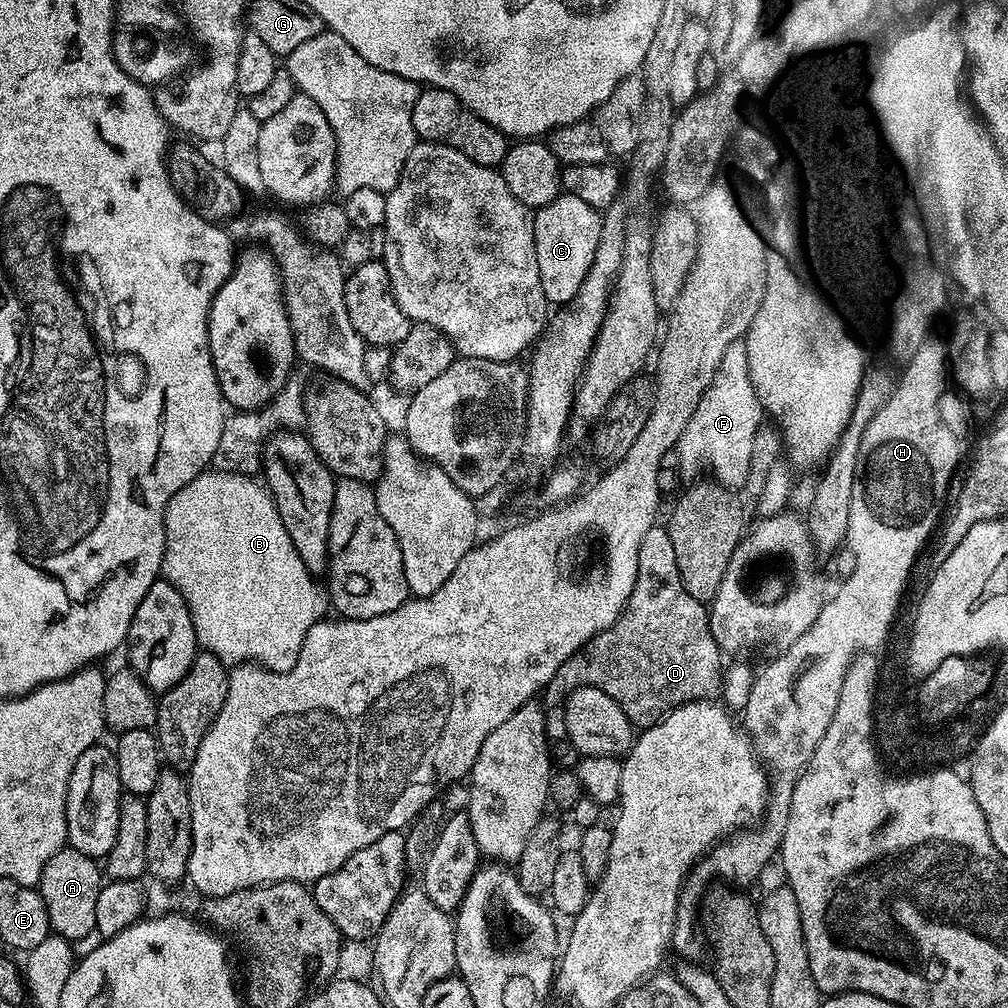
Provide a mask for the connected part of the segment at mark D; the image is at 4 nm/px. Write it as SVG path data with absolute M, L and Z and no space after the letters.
M652 525L638 546L638 578L622 614L606 630L584 643L569 660L562 662L562 666L558 666L558 674L554 674L549 682L552 692L542 692L543 707L550 704L563 705L567 697L580 687L594 687L609 695L625 712L629 722L643 730L651 724L657 724L663 716L684 704L708 702L719 697L722 653L714 642L708 613L709 609L690 598L690 594L686 594L686 586L682 586L682 574L678 574L678 558L674 558L674 544L667 527Z

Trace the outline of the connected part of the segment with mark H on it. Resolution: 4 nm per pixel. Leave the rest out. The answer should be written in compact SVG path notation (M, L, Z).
M930 338L922 342L922 346L918 346L917 352L914 353L914 358L906 361L903 365L904 373L899 373L898 383L890 398L884 403L882 410L878 410L878 414L870 418L870 426L866 426L866 434L862 434L860 465L856 467L854 498L850 498L850 518L846 537L846 547L854 554L853 574L839 581L840 589L833 596L831 593L825 599L824 605L820 607L818 618L810 626L810 630L806 630L806 634L802 634L798 642L783 649L777 655L780 656L777 660L770 661L761 672L759 670L755 673L749 700L742 709L743 731L757 757L762 761L770 781L768 802L764 809L762 823L759 825L761 828L756 832L756 840L728 838L717 843L704 859L694 865L690 873L691 883L693 880L694 883L700 884L713 876L716 882L723 882L725 885L744 890L747 889L747 884L752 884L759 878L760 871L771 860L773 863L774 857L780 851L782 838L786 834L786 818L790 818L790 802L794 794L794 786L802 770L810 762L818 742L822 742L822 734L826 734L834 718L838 694L842 690L842 678L846 678L846 670L850 662L858 655L875 653L877 651L875 648L889 639L889 633L894 628L892 619L896 616L900 595L908 584L908 575L910 577L913 575L914 565L941 519L942 509L950 492L949 484L962 460L960 440L951 432L953 429L942 422L942 415L939 412L939 399L950 384L950 361L945 341L936 339Z

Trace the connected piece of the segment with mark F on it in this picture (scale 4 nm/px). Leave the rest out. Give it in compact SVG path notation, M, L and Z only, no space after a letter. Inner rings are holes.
M740 372L726 376L723 379L713 380L702 402L698 402L698 410L694 410L694 418L686 422L686 430L682 430L682 438L678 438L674 456L680 459L678 472L685 481L695 481L701 475L700 468L709 468L713 472L711 475L719 483L726 488L736 490L739 489L739 484L741 487L748 482L750 458L754 450L754 434L762 423L760 417L762 400L752 380L745 373L744 376ZM720 393L727 394L728 398Z

